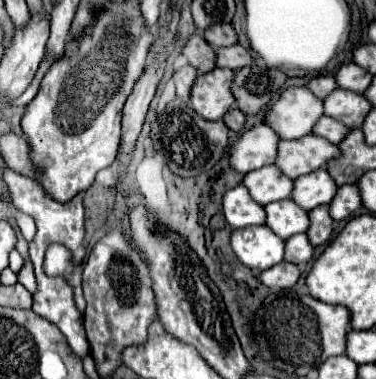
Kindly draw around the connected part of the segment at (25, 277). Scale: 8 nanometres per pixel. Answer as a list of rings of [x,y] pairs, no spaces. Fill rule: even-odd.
[[[25,262],[23,270],[19,272],[19,282],[33,294],[37,290],[37,282],[35,282],[35,274],[33,274],[33,266],[31,262]]]

